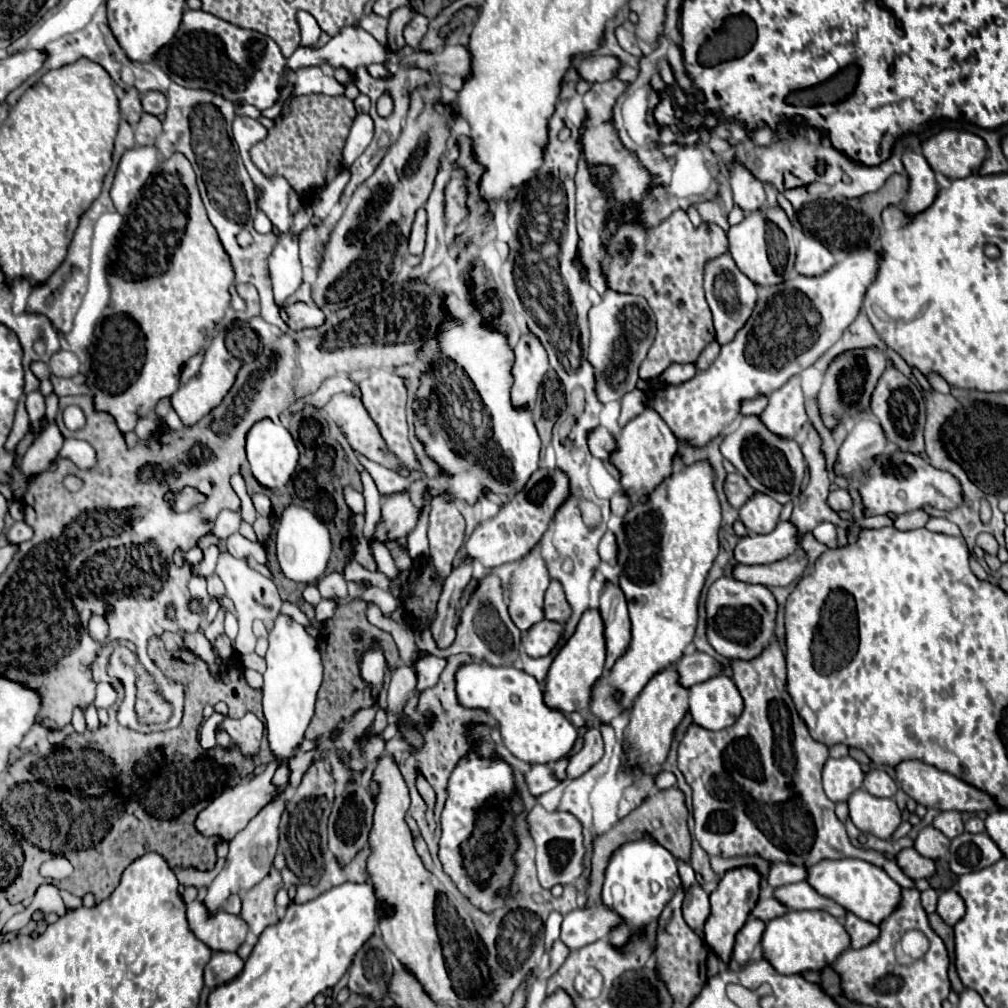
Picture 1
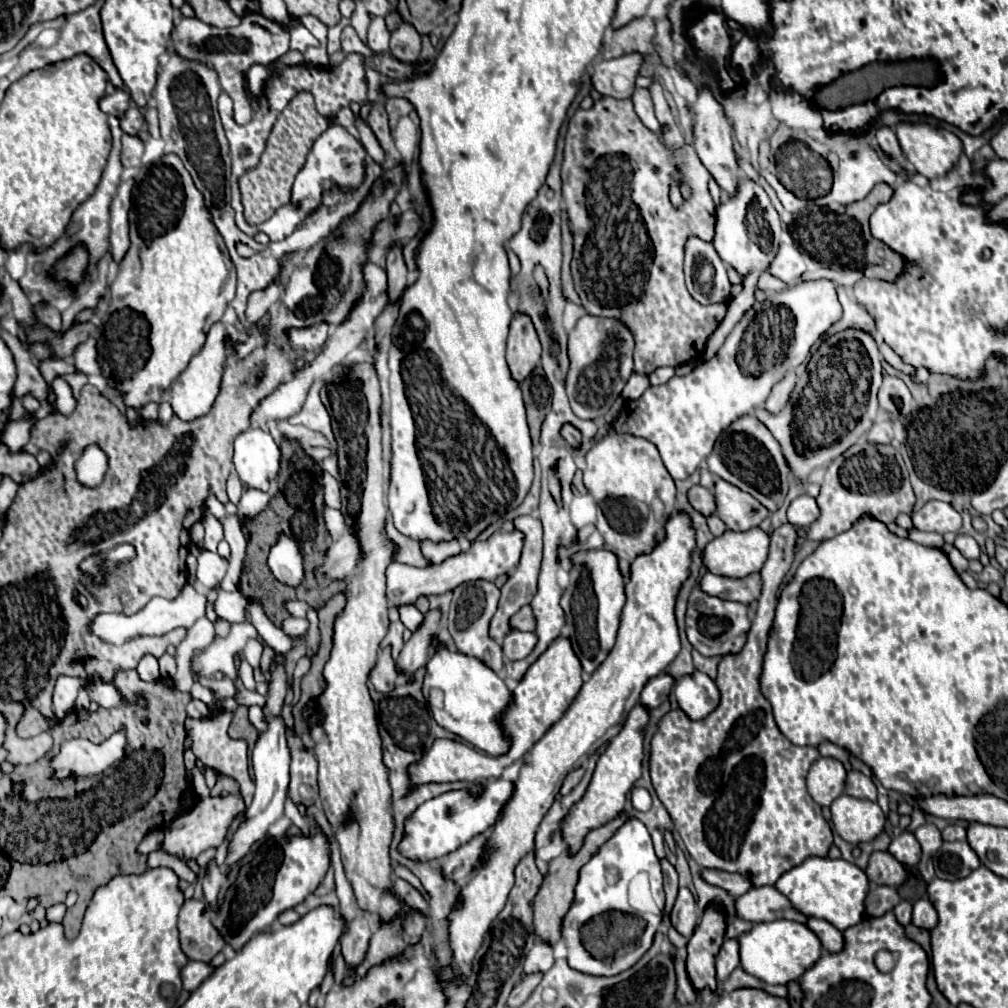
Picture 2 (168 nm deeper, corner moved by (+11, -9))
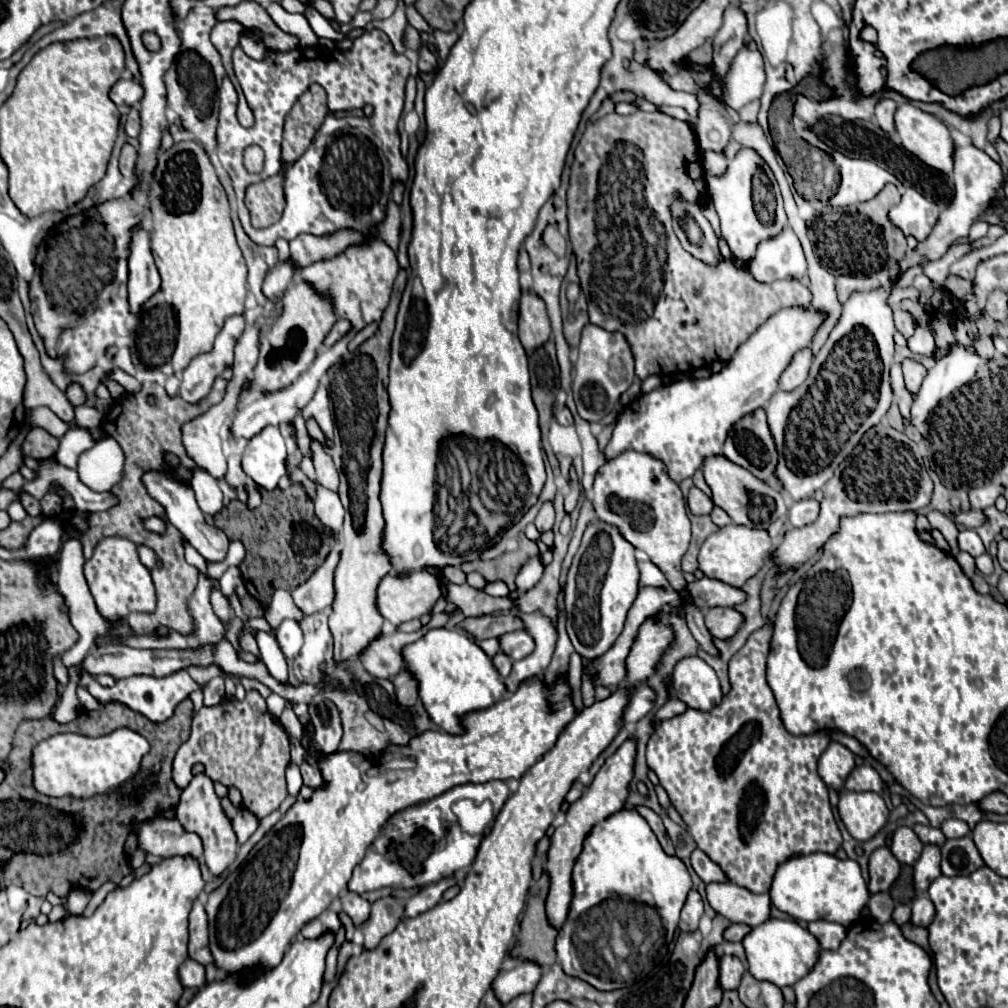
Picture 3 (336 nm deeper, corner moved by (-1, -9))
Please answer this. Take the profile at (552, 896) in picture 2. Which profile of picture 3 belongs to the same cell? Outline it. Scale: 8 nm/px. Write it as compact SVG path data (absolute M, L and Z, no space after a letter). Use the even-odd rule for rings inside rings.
M542 872L540 880L530 886L528 904L524 910L524 918L520 922L518 948L514 948L514 956L524 954L542 966L550 966L556 962L556 936L558 930L550 924L546 914L546 898L550 890L550 876Z

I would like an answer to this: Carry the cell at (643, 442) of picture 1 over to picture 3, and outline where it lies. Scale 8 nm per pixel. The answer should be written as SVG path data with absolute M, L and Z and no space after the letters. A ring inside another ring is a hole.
M626 450L618 454L616 458L606 460L606 464L598 470L590 500L598 512L598 516L620 530L622 538L628 540L636 550L642 550L648 554L650 562L654 562L668 578L670 586L682 596L686 624L696 638L696 642L710 654L714 654L712 636L704 626L704 614L694 604L688 582L682 576L680 560L690 544L690 520L688 520L688 508L684 502L684 494L680 486L670 478L666 464L646 452L634 452Z

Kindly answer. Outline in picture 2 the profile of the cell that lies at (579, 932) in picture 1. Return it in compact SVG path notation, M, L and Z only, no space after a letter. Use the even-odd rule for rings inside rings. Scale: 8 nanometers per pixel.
M538 940L538 944L534 944L534 948L528 952L522 972L524 972L524 974L532 974L532 972L546 972L546 970L550 970L550 968L552 968L552 964L554 964L552 946L548 946L546 942Z

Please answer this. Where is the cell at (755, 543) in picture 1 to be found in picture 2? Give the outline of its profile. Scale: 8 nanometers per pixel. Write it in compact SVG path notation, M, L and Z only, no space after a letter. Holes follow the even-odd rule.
M760 528L746 532L726 530L706 544L702 552L704 566L718 576L746 578L752 572L760 572L768 558L770 536Z

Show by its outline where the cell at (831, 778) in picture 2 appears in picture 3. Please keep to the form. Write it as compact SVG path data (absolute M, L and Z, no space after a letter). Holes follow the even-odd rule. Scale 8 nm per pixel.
M830 742L830 746L824 750L824 754L818 760L818 774L828 788L842 790L854 766L856 764L852 752L838 742Z

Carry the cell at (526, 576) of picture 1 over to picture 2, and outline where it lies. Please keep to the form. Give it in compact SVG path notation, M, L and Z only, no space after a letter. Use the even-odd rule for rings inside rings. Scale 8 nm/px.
M518 516L514 520L514 526L524 534L524 548L522 548L522 558L518 568L510 574L508 582L502 586L502 596L500 596L500 604L498 610L490 622L490 638L496 642L502 642L504 636L512 630L510 628L510 616L514 612L518 612L518 608L530 604L530 600L534 598L536 592L536 580L538 580L538 572L540 572L540 562L542 562L542 524L538 518L532 516Z

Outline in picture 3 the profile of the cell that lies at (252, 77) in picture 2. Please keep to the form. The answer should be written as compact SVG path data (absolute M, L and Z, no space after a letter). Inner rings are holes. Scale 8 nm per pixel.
M244 32L242 40L240 40L240 46L254 60L264 60L266 58L266 52L268 52L266 44L262 44L262 38L256 36L254 32Z

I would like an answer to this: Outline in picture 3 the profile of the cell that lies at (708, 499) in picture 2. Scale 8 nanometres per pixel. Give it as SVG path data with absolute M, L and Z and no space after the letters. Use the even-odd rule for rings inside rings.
M692 488L690 490L690 494L688 494L688 498L686 498L686 504L688 504L688 508L694 512L694 514L710 514L712 510L714 510L714 502L712 502L712 498L708 498L700 488Z

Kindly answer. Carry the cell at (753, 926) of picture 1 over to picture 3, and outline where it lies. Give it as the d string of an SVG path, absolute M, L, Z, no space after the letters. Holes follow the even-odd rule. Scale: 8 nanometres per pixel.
M724 954L720 958L720 986L724 990L736 990L744 974L744 964L736 956Z

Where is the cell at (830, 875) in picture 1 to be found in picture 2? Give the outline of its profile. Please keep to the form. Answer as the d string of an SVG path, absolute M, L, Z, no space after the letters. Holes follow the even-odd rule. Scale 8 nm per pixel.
M810 856L800 866L794 866L788 872L784 872L774 884L774 888L782 892L790 900L790 904L804 916L822 918L842 932L842 928L850 928L862 920L862 902L868 894L868 878L864 870L842 858L830 860Z

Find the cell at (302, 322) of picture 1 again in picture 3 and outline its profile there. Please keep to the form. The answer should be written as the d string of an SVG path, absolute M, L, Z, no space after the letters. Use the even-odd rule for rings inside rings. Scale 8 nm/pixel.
M338 320L338 322L332 326L332 330L328 332L328 336L324 338L324 346L332 346L332 344L338 342L348 330L350 330L350 322L348 322L348 320Z

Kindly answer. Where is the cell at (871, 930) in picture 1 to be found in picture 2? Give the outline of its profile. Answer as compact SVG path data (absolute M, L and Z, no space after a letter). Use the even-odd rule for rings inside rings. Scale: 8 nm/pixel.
M808 918L806 926L818 936L820 944L828 952L840 952L844 946L844 936L838 928L834 928L830 922L820 920L820 918Z

